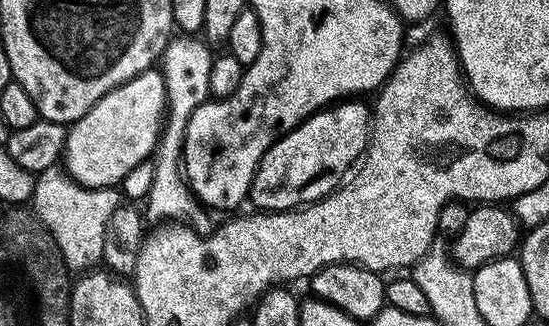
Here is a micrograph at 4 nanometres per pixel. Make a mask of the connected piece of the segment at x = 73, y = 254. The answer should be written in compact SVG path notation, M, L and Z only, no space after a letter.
M58 166L41 173L33 187L33 213L56 240L71 273L84 274L99 267L103 263L104 246L111 218L122 206L121 193L114 188L89 190L75 182Z

